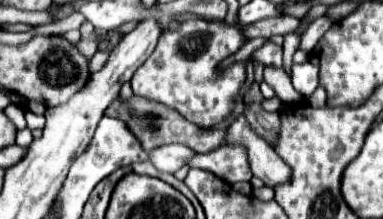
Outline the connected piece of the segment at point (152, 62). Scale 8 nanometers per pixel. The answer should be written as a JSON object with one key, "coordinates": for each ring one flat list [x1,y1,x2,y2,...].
{"coordinates":[[175,22,169,30,163,30,155,52,133,74,133,94,147,96,155,102,175,108,179,114,183,114,183,118,199,128,211,128,215,122,221,122,231,114,233,96,239,92,245,80,243,62,225,70,217,70,217,66,227,56,235,54,243,42,245,38,241,30,237,26,227,26,225,22]]}

